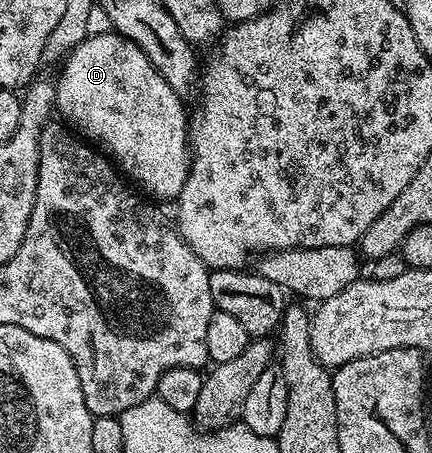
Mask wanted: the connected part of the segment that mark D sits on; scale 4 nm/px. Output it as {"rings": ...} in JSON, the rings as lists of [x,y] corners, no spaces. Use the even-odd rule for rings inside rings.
{"rings":[[[118,31],[110,32],[92,32],[66,55],[61,65],[63,70],[55,81],[55,108],[58,116],[63,116],[60,118],[80,138],[102,150],[148,198],[156,202],[174,202],[181,187],[185,187],[187,172],[191,170],[189,113],[183,110],[184,98],[178,97],[173,87],[161,79],[137,43],[122,37]]]}

